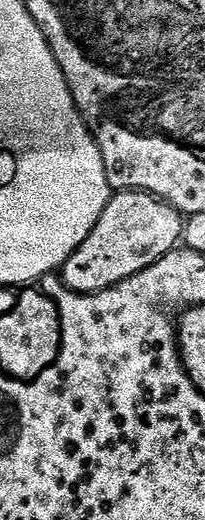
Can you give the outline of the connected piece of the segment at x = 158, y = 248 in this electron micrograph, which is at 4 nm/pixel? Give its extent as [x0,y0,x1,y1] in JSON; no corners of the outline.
[61,191,184,295]

